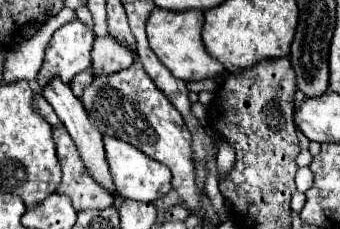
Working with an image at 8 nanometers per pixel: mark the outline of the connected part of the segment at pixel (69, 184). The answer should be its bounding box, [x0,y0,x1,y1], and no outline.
[52,127,114,209]

